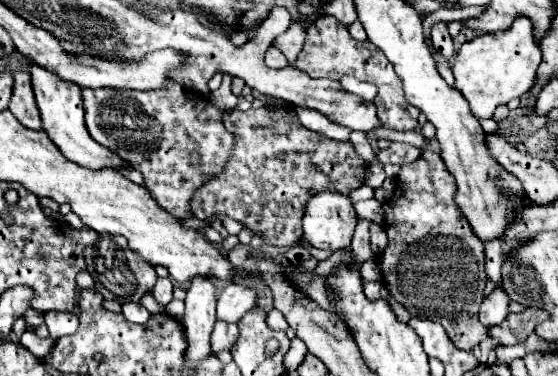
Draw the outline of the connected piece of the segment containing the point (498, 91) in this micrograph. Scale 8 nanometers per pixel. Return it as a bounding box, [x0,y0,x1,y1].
[452,18,542,120]

